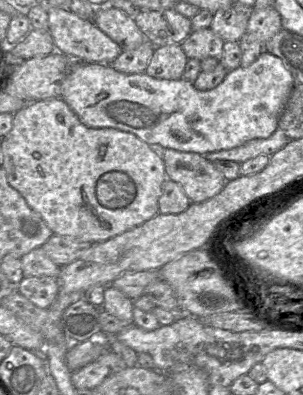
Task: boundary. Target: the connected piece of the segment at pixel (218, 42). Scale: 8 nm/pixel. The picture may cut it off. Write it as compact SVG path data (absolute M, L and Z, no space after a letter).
M209 27L193 30L180 43L180 46L188 59L195 58L203 60L208 57L213 57L219 61L222 56L224 42Z

